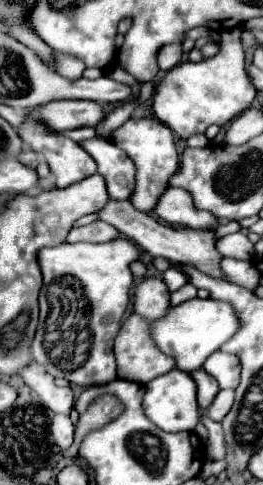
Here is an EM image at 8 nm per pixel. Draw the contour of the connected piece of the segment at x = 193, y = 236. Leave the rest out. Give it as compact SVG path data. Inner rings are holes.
M109 200L107 206L103 206L97 214L99 214L99 220L109 222L111 226L115 226L123 236L127 236L129 240L139 244L151 256L161 256L161 258L167 258L167 260L193 264L195 268L199 268L201 272L205 272L209 276L223 278L221 270L219 270L221 256L215 250L215 242L217 242L217 234L215 232L205 232L205 230L173 230L171 226L161 224L157 218L135 210L133 204L129 204L127 200L123 200L123 202Z

